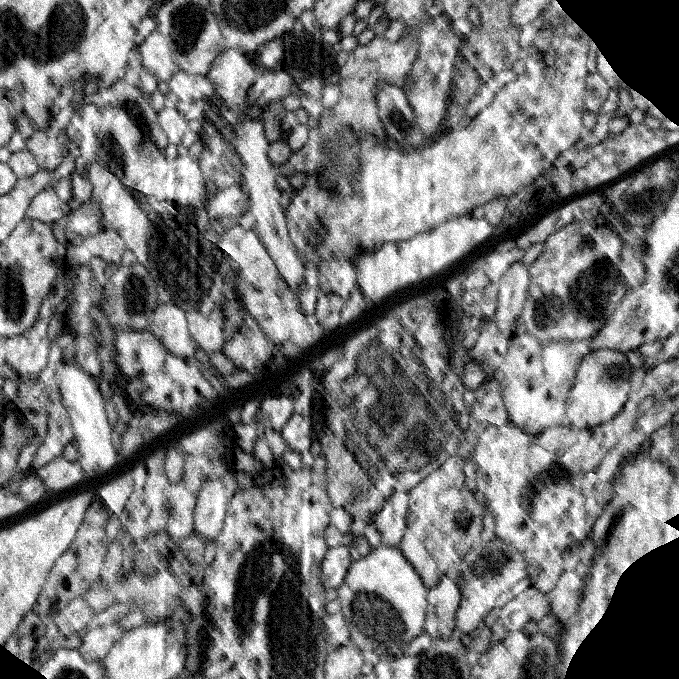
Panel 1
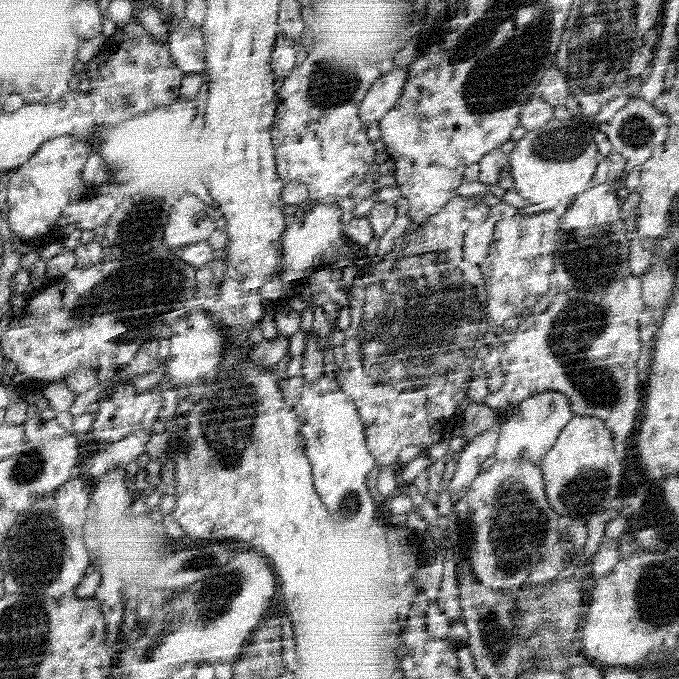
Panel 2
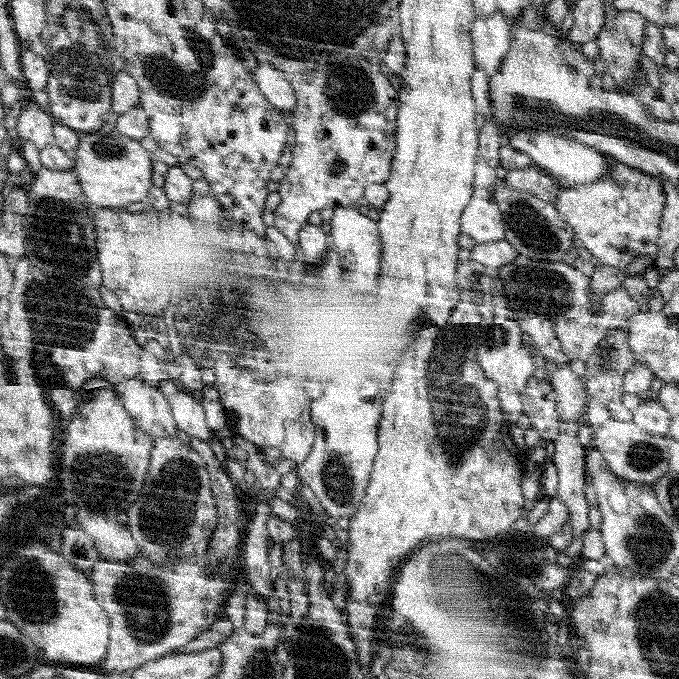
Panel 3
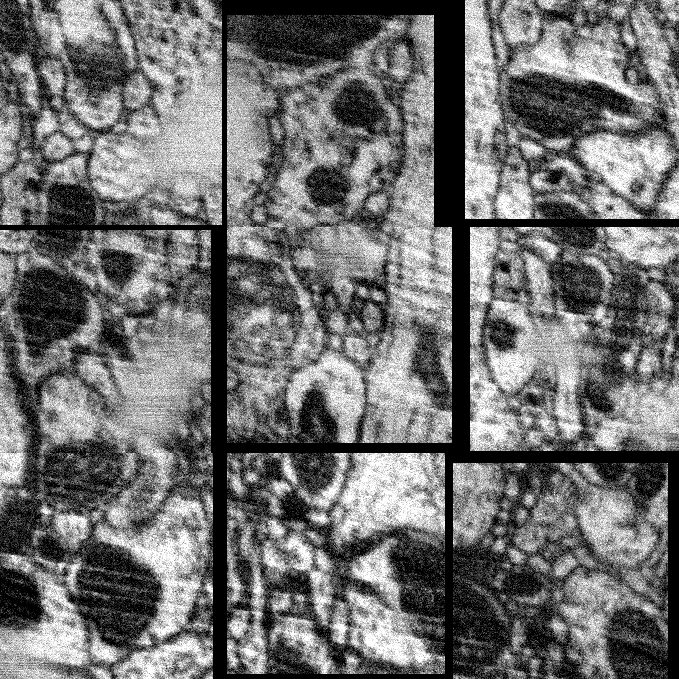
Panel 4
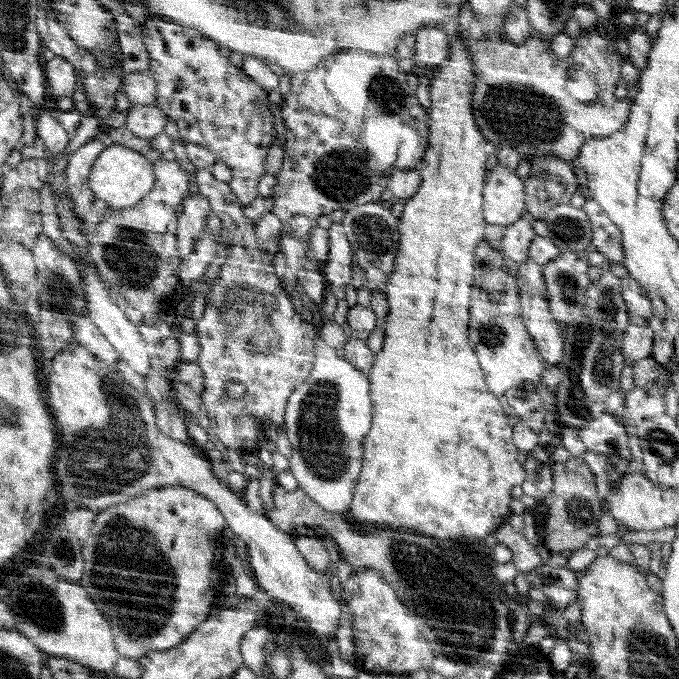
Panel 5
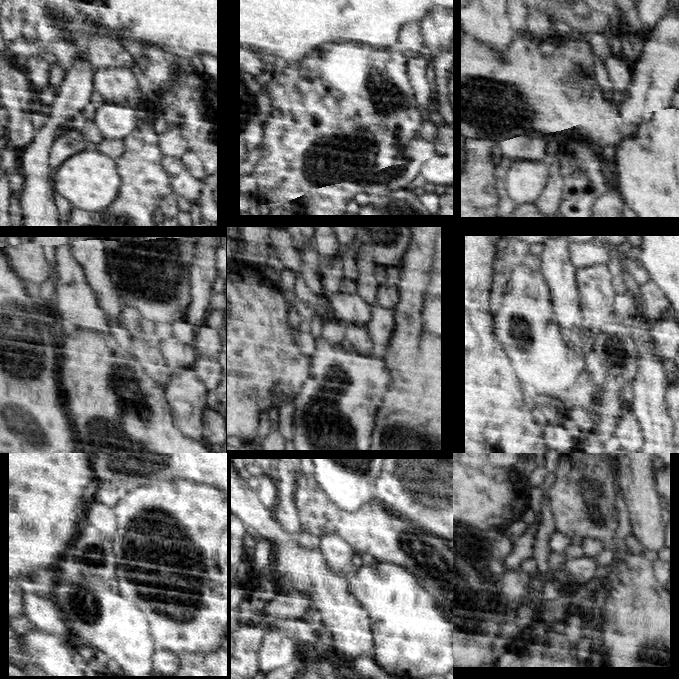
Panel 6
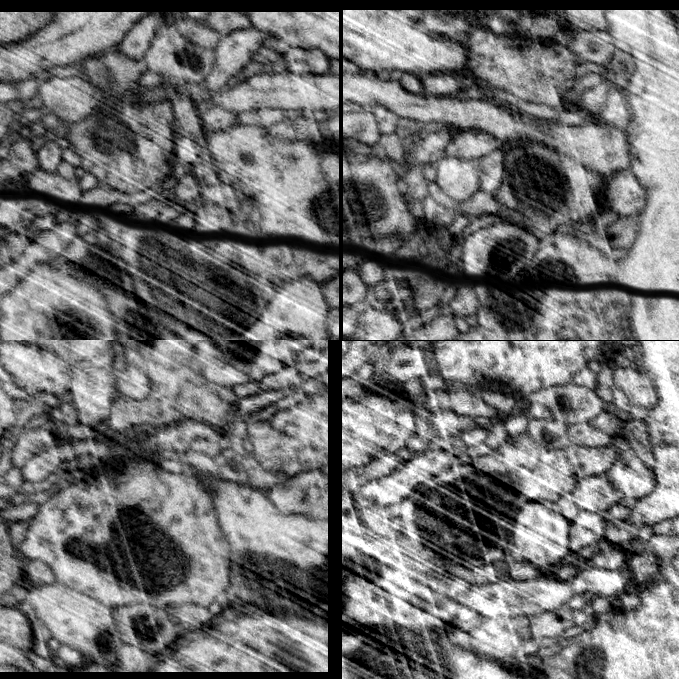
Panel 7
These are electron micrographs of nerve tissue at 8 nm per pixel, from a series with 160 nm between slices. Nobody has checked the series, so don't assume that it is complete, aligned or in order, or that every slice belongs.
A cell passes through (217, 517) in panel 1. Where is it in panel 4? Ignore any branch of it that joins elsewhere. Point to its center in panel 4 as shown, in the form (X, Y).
(262, 96)

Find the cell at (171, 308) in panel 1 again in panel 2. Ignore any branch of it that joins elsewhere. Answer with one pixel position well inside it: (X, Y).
(190, 220)

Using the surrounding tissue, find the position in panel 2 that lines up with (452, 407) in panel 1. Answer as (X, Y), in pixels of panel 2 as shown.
(458, 358)

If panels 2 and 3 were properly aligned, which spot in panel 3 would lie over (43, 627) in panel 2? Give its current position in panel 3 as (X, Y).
(641, 622)

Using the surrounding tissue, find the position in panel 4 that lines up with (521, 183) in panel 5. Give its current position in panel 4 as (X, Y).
(532, 175)

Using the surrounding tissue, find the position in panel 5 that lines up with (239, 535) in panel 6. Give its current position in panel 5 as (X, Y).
(218, 532)

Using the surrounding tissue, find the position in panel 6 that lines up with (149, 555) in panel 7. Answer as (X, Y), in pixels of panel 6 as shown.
(173, 550)

